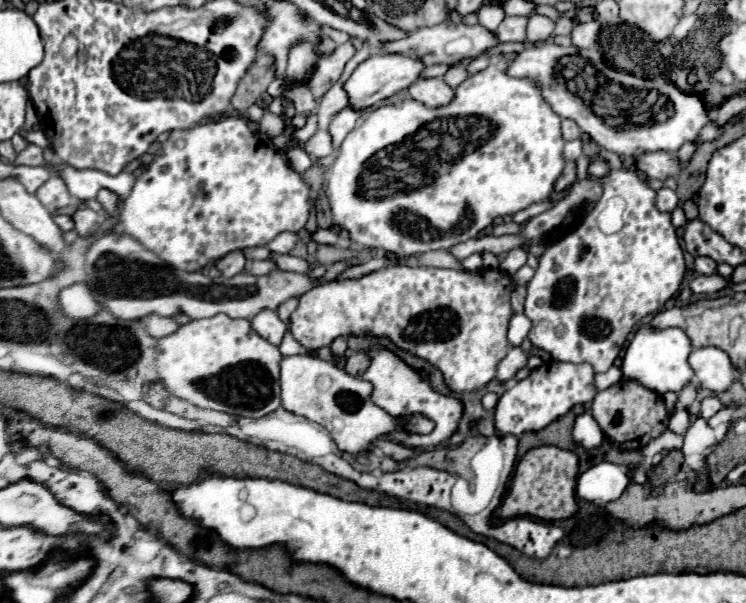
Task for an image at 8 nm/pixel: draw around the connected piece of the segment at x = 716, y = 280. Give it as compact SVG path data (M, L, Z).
M714 272L710 276L706 276L706 274L698 276L698 278L694 278L690 282L690 288L692 288L694 294L714 294L714 292L720 292L720 290L724 290L728 286L730 286L730 280L724 278L718 272Z

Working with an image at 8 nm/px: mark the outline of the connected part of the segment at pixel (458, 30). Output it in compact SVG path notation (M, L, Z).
M442 22L438 26L420 28L420 30L412 32L404 40L388 42L384 46L384 52L398 52L398 54L406 54L406 56L416 56L426 66L432 66L432 64L458 64L464 58L476 58L486 48L496 46L496 44L498 44L498 38L490 30L482 28L480 24L466 26L464 22L460 22L460 24L446 24L446 22Z

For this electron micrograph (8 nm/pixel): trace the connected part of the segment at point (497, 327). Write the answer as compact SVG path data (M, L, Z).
M388 266L380 272L372 272L360 280L332 280L320 288L312 288L298 300L298 308L288 320L288 330L294 340L306 350L318 350L330 346L336 336L348 334L372 334L388 336L398 348L408 350L420 358L430 360L444 374L446 386L454 392L478 390L488 384L496 374L496 364L506 356L510 344L506 338L508 322L512 318L510 294L514 280L502 270L442 270L442 268L410 268Z

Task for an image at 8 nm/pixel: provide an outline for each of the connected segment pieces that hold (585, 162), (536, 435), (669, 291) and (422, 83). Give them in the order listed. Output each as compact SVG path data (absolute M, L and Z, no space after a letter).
M580 156L580 158L576 160L576 182L592 178L592 176L588 174L588 168L590 168L590 158L586 158L586 156Z
M572 408L568 414L560 416L558 420L554 420L546 428L542 428L538 432L526 432L526 434L522 434L520 442L518 442L518 458L522 458L530 448L550 444L550 446L558 446L558 448L564 448L564 450L574 450L582 458L582 462L584 462L586 452L582 448L574 446L572 436L570 436L570 430L572 430L576 414L578 414L578 410Z
M612 170L606 176L596 178L596 182L600 182L604 190L602 198L598 200L598 214L610 198L624 198L624 228L616 234L604 234L598 228L598 214L586 216L576 230L572 230L560 242L546 248L546 252L540 256L540 266L534 278L528 282L524 314L532 322L532 328L528 332L528 340L532 342L532 346L546 350L552 356L552 360L572 364L588 362L594 366L594 372L606 372L618 358L634 326L648 314L662 310L664 304L678 294L686 264L676 238L676 228L670 222L670 214L656 210L656 192L644 184L642 176L636 170Z
M430 78L430 80L418 80L408 88L410 98L422 102L428 108L440 108L454 100L454 90L442 80L442 78Z

